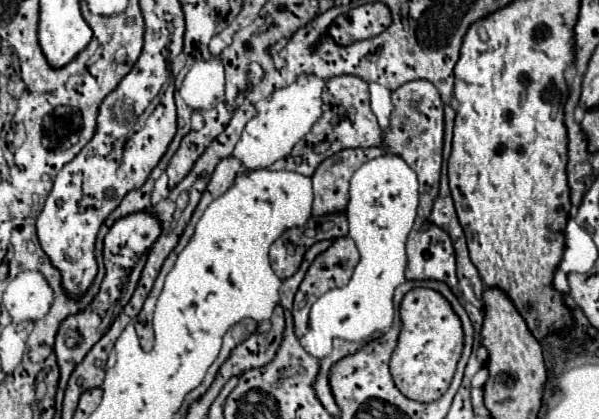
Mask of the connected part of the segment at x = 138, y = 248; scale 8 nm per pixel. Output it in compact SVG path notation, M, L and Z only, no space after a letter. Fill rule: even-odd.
M143 211L137 215L127 215L123 219L119 219L107 233L103 248L103 263L105 266L105 279L101 283L99 293L95 295L95 299L85 307L85 311L79 311L75 315L69 315L61 321L57 335L55 335L55 355L57 355L57 365L61 371L61 381L59 381L59 395L61 389L65 389L65 383L73 371L73 367L87 355L87 351L99 341L99 337L103 337L103 333L111 327L111 321L115 321L115 317L119 315L119 311L127 305L127 301L131 299L137 283L139 283L139 275L143 271L147 253L151 249L151 245L155 243L155 239L161 233L161 225L159 221ZM77 327L83 333L83 341L75 347L67 347L65 345L65 331Z

